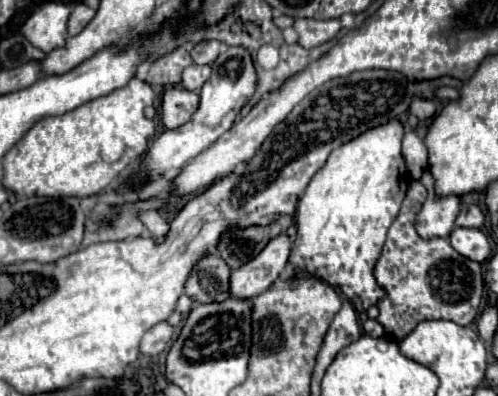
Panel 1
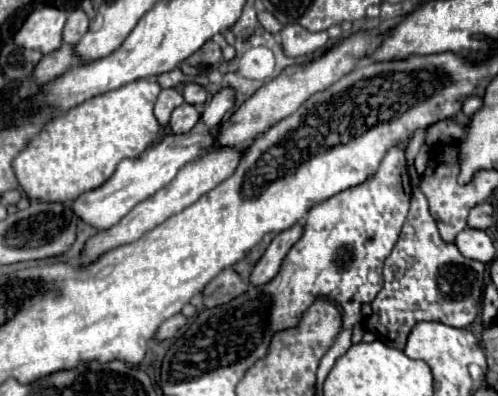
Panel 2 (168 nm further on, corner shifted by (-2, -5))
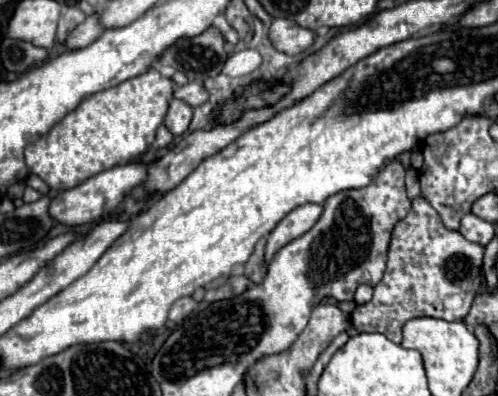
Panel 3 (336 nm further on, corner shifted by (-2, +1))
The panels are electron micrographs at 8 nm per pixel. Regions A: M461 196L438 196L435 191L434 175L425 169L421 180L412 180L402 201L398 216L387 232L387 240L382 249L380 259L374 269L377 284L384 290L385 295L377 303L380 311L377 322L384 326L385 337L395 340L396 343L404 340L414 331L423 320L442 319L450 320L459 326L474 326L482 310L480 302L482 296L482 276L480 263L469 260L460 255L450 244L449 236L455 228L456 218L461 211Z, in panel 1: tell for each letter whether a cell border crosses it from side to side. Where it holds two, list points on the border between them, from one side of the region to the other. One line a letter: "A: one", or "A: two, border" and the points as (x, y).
A: two, border (421, 180), (426, 195), (415, 217), (415, 229), (424, 238), (439, 236), (448, 238)

